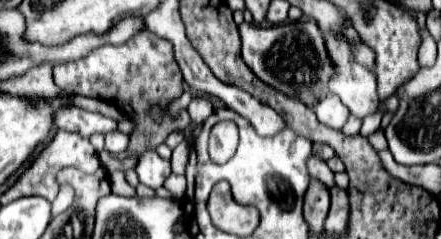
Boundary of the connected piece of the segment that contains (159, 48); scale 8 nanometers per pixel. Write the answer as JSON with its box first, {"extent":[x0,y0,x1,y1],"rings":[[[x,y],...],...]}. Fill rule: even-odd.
{"extent":[53,30,191,158],"rings":[[[147,30],[139,32],[137,36],[133,36],[121,46],[111,46],[111,44],[99,46],[97,50],[93,50],[81,60],[69,64],[57,64],[53,68],[53,80],[59,88],[67,92],[119,102],[115,106],[119,106],[131,120],[137,122],[127,152],[115,154],[117,158],[125,158],[131,152],[141,154],[145,150],[155,150],[161,142],[165,142],[165,138],[173,130],[183,130],[191,122],[185,110],[175,120],[171,120],[165,112],[165,106],[183,94],[183,78],[181,78],[181,70],[177,68],[177,62],[173,60],[173,46],[167,40],[153,36]],[[153,104],[161,104],[163,108],[161,124],[155,124],[153,118],[147,114]]]}

